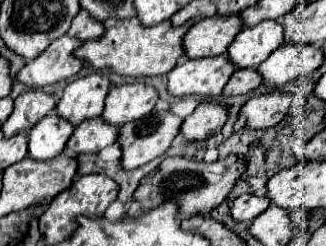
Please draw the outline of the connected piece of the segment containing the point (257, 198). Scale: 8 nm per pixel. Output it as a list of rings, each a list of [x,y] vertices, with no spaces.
[[[240,195],[232,201],[232,217],[244,223],[252,223],[260,213],[264,213],[270,205],[270,199],[266,195]]]

